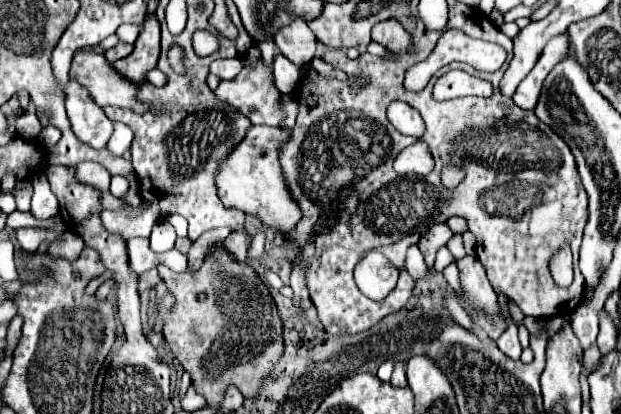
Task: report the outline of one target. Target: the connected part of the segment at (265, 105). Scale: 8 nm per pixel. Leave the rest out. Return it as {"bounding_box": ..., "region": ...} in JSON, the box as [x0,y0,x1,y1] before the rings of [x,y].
{"bounding_box":[215,62,285,126],"region":[[[259,62],[255,68],[243,68],[235,80],[221,80],[215,96],[221,102],[227,102],[229,106],[243,112],[247,118],[251,118],[253,124],[265,124],[265,126],[279,126],[279,122],[285,118],[283,110],[279,108],[279,90],[273,84],[273,74],[269,68]]]}

